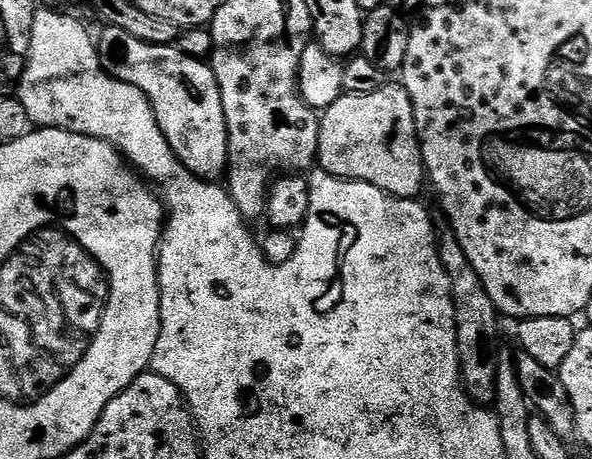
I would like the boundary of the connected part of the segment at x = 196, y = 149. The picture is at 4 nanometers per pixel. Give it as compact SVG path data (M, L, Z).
M111 26L104 30L101 39L99 35L101 68L113 79L135 85L143 92L153 106L163 137L188 171L206 181L220 180L229 166L229 138L221 90L212 66L187 57L176 46L147 45L144 39Z

